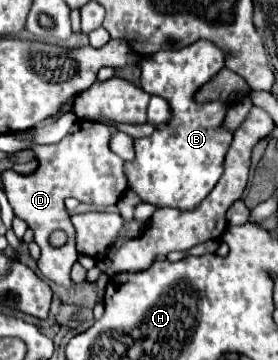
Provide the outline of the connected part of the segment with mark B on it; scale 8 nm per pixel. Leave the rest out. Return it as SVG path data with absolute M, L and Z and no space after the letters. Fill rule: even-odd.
M197 40L183 48L159 50L141 60L141 88L149 94L165 98L173 112L169 124L157 128L153 136L137 138L135 160L125 162L127 188L143 202L159 208L167 206L181 212L191 212L217 184L225 152L233 140L233 134L223 128L227 104L197 104L193 94L223 66L225 52L209 40Z

